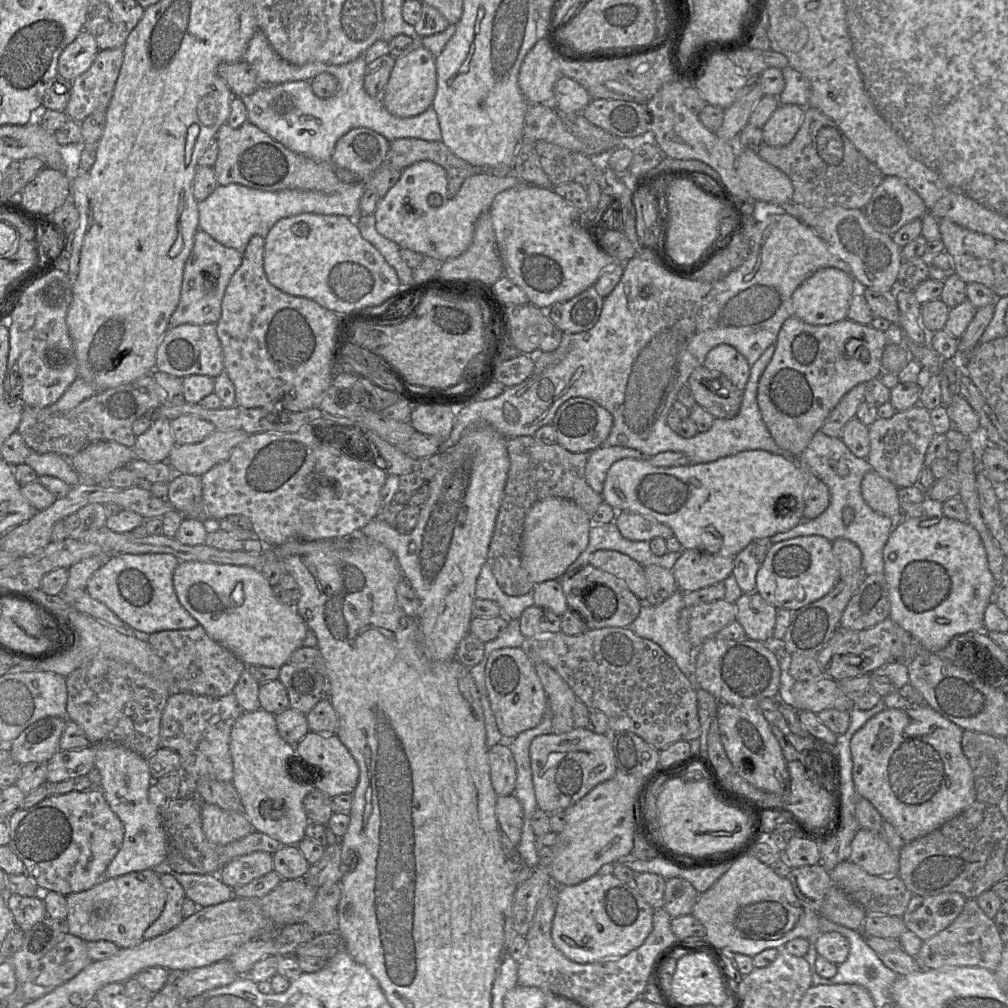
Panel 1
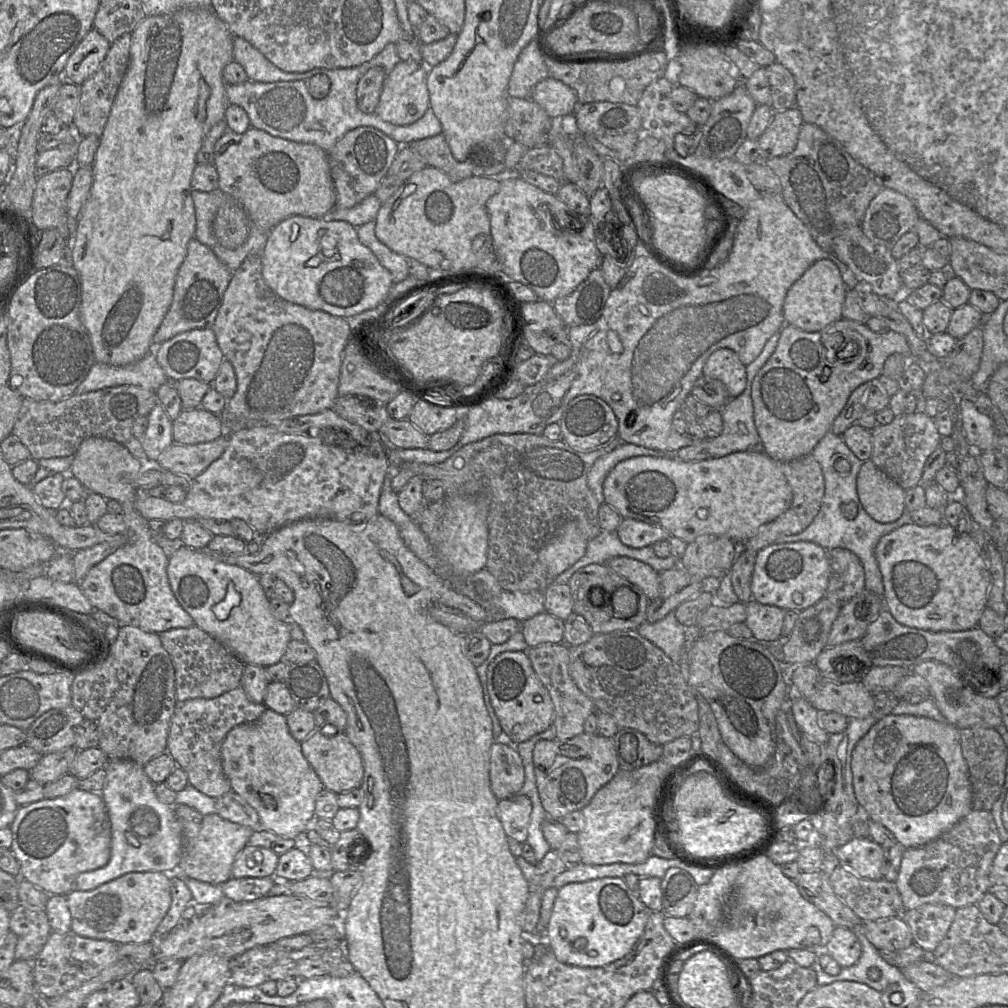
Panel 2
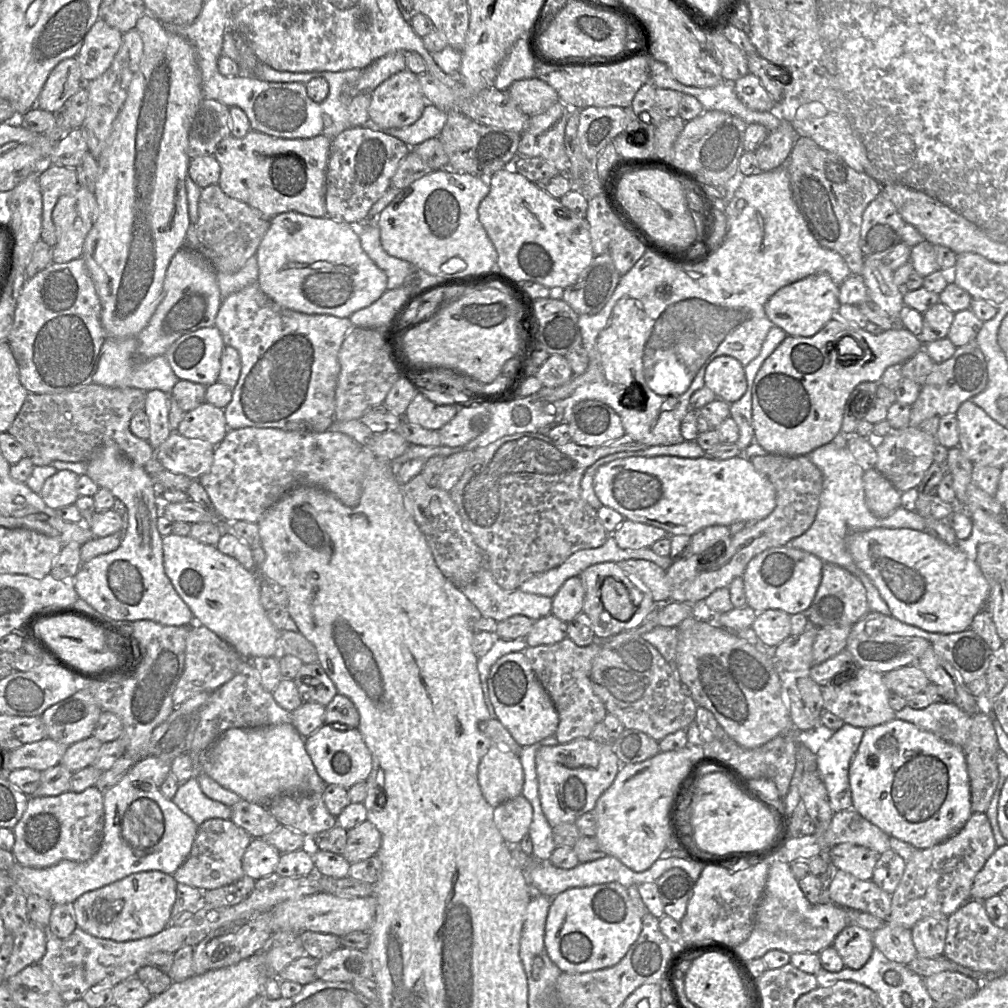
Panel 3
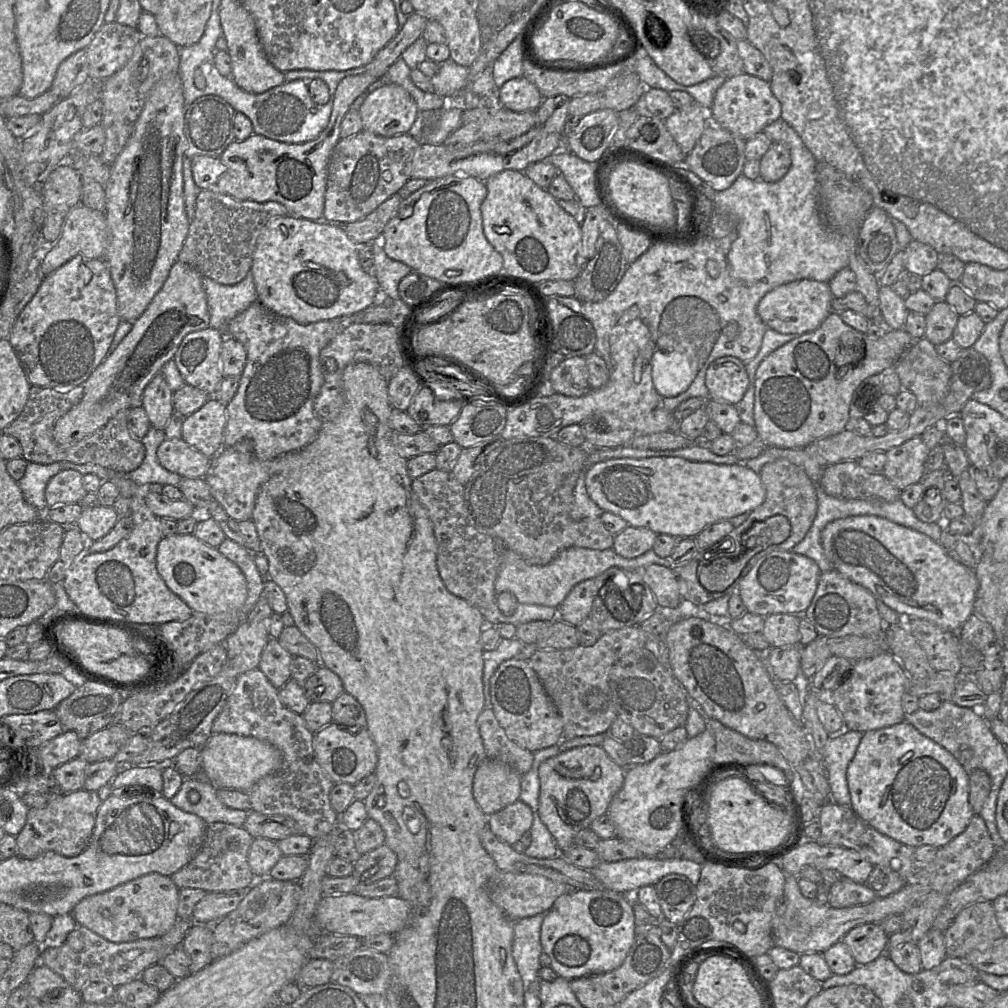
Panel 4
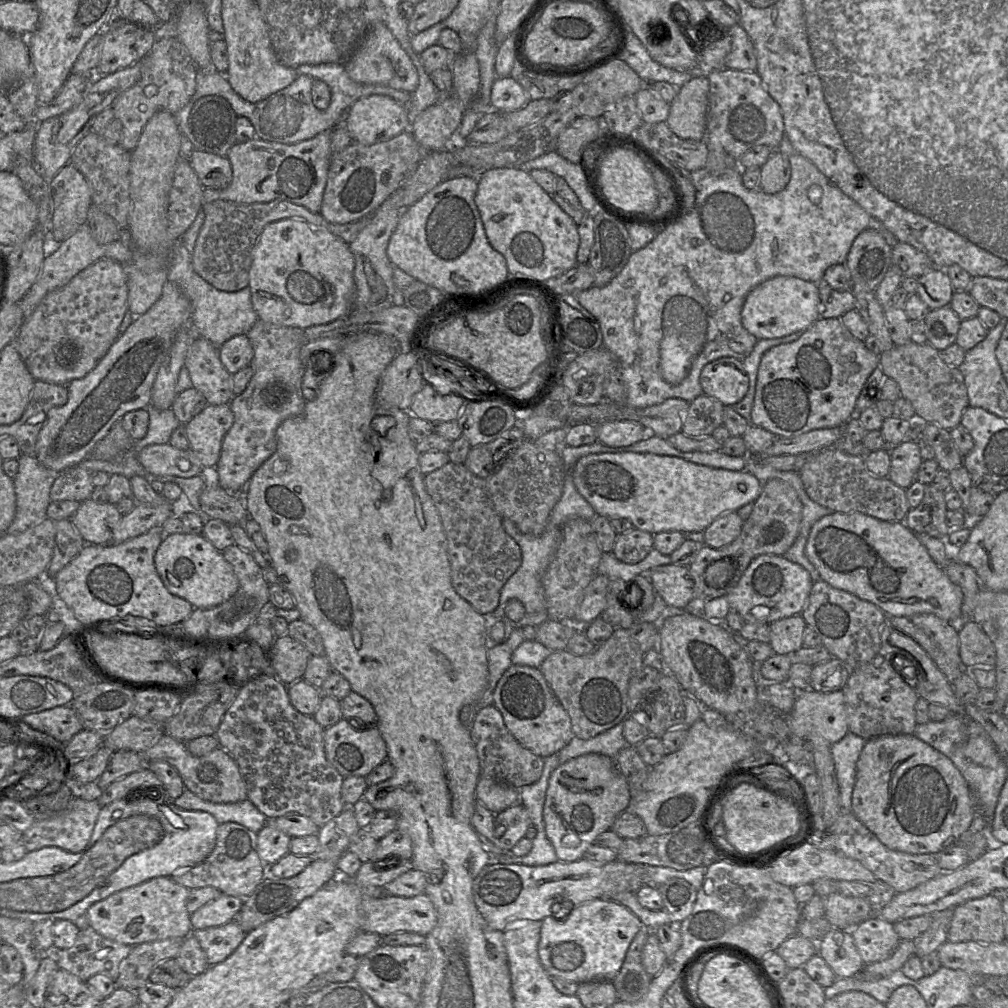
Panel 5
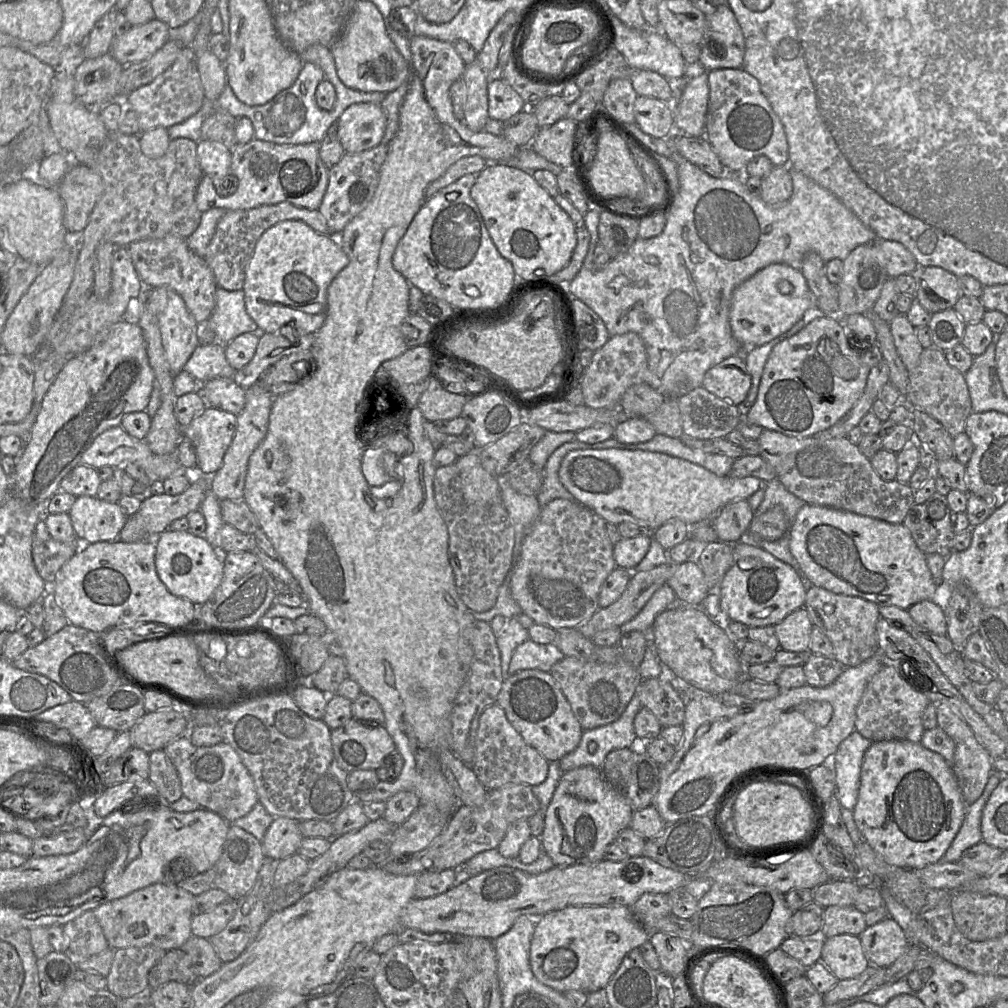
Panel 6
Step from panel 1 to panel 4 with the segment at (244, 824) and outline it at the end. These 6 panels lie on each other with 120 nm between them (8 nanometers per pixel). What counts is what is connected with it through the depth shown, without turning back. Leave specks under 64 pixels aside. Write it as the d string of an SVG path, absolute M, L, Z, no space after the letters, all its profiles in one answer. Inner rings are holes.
M222 822L209 824L198 853L170 878L179 889L194 888L206 892L224 892L255 886L256 876L248 863L248 852L252 842L253 837L243 827Z

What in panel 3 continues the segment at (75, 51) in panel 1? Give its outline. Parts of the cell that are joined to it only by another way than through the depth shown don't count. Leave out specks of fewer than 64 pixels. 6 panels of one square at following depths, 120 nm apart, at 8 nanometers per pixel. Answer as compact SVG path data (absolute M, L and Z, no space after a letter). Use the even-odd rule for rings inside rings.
M102 18L95 22L76 55L84 83L96 79L110 67L121 46L122 35Z

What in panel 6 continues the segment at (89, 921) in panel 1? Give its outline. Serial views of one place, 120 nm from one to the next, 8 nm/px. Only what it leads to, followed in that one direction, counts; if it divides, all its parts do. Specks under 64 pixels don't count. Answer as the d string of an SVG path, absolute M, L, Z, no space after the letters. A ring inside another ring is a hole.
M171 880L149 885L106 902L93 912L112 949L153 946L170 951L182 948L192 936L194 899L194 895Z

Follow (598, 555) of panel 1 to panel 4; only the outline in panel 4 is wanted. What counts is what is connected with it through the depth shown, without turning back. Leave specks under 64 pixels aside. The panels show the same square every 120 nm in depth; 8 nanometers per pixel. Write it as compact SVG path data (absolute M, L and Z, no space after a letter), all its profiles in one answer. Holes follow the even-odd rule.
M647 564L636 569L652 590L660 607L676 608L681 600L679 579L672 568Z

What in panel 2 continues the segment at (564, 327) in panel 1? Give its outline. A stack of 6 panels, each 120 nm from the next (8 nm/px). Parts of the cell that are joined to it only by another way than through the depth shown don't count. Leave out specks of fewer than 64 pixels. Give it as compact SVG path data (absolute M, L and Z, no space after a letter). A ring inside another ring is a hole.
M597 267L572 293L556 299L552 304L568 327L592 324L601 317L611 291L602 270Z

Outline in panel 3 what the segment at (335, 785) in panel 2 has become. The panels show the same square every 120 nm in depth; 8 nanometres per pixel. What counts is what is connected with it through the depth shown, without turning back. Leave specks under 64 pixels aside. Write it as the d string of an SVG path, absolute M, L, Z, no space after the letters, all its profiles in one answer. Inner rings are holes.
M323 724L312 735L305 738L305 749L312 763L327 784L346 788L366 781L372 770L372 755L358 729L338 730L332 725Z

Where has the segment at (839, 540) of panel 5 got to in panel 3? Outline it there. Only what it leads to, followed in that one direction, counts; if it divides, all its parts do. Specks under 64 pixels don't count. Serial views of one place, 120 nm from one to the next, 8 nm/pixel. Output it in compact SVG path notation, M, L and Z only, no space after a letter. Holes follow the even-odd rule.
M874 528L850 535L846 547L856 565L871 579L897 620L933 633L951 634L969 629L974 616L986 606L989 583L966 549L949 545L925 531Z

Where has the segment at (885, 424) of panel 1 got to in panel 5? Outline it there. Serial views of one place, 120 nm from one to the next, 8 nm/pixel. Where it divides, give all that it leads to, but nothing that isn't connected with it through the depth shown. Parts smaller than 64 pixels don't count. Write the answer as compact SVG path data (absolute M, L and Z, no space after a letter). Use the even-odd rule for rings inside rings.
M907 438L897 446L890 447L891 464L888 478L903 489L907 489L914 481L923 459L918 443Z

